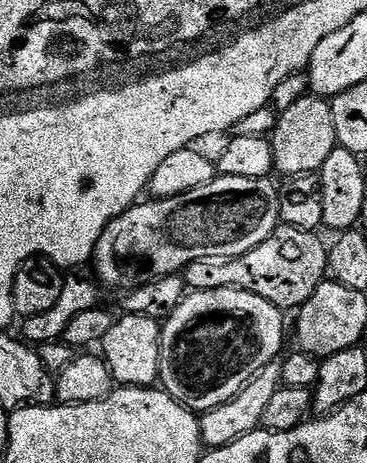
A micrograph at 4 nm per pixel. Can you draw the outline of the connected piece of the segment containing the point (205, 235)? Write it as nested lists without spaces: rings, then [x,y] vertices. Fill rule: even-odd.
[[[219,175],[217,178],[207,179],[200,186],[179,196],[146,198],[132,205],[127,212],[120,214],[120,218],[108,222],[104,234],[100,234],[96,242],[92,269],[94,268],[95,274],[93,275],[97,283],[102,286],[107,284],[110,288],[118,288],[121,284],[130,286],[139,278],[157,278],[181,273],[190,264],[195,264],[197,260],[221,262],[232,260],[236,256],[243,256],[248,250],[260,246],[260,242],[264,242],[280,227],[279,189],[273,188],[270,182],[266,178]]]

